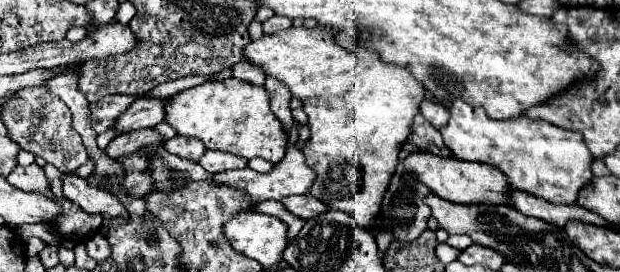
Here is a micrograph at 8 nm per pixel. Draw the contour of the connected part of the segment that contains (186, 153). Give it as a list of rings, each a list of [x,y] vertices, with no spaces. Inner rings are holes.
[[[175,136],[171,140],[165,140],[165,146],[169,152],[181,156],[181,158],[187,158],[187,160],[193,160],[193,162],[199,162],[201,156],[205,154],[205,144],[201,140],[195,140],[195,138],[185,138],[185,136]]]

